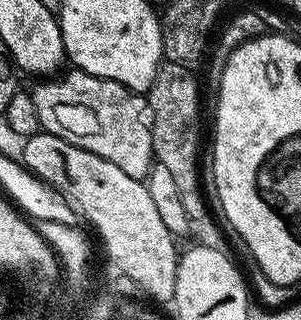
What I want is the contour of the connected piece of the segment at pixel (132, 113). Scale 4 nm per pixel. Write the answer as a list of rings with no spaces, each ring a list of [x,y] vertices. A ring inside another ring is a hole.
[[[77,68],[67,69],[57,80],[42,80],[32,90],[36,104],[36,116],[40,116],[40,127],[45,133],[60,136],[128,172],[128,176],[145,179],[156,159],[154,141],[150,131],[150,103],[137,90],[130,90],[116,80],[92,76]]]

